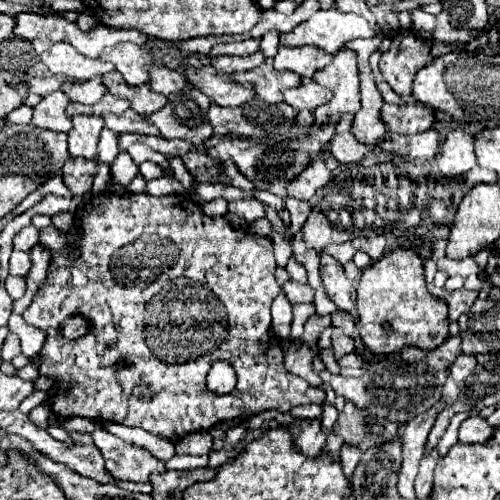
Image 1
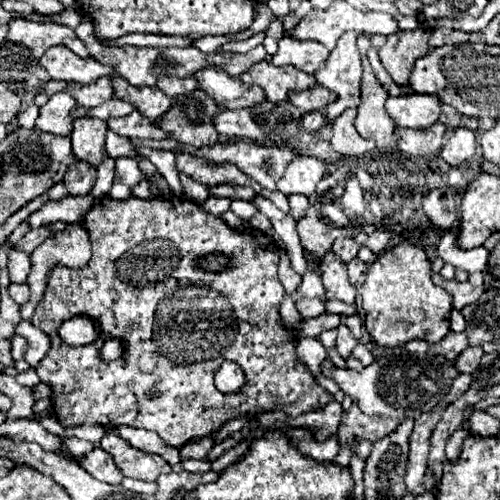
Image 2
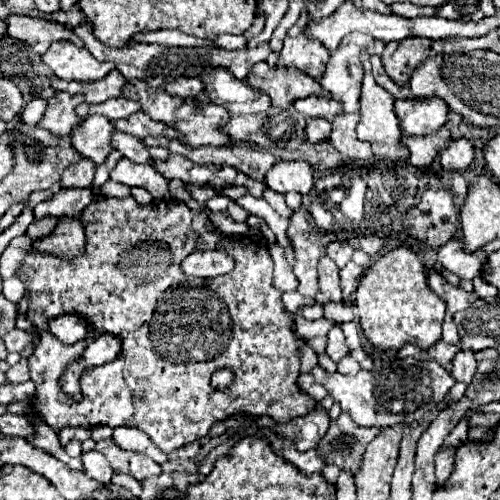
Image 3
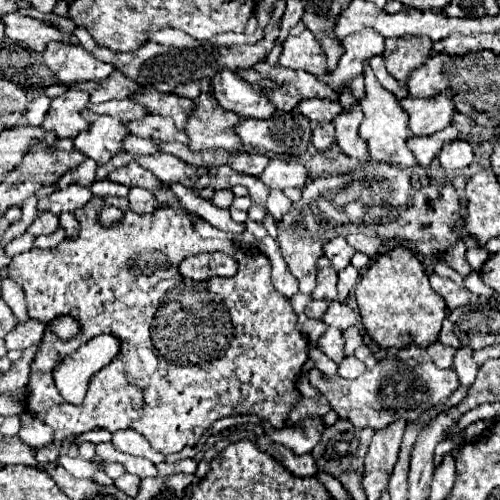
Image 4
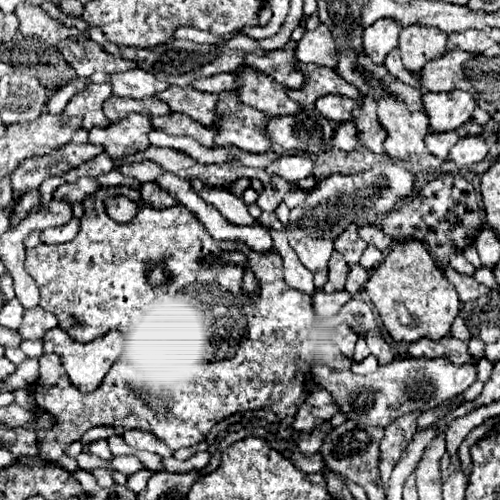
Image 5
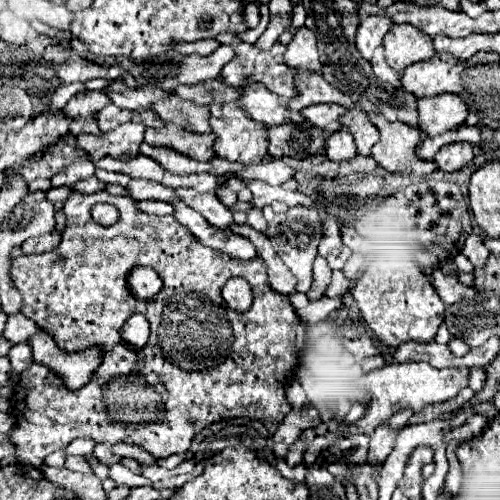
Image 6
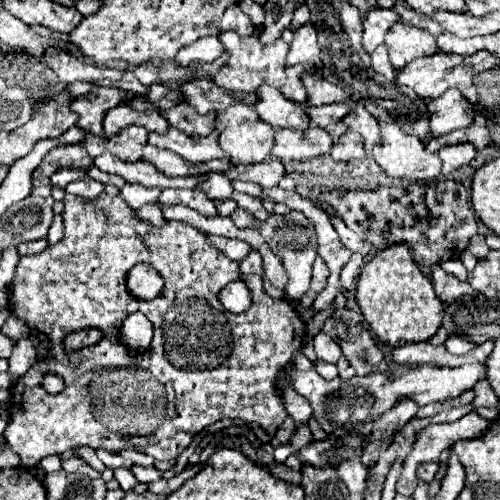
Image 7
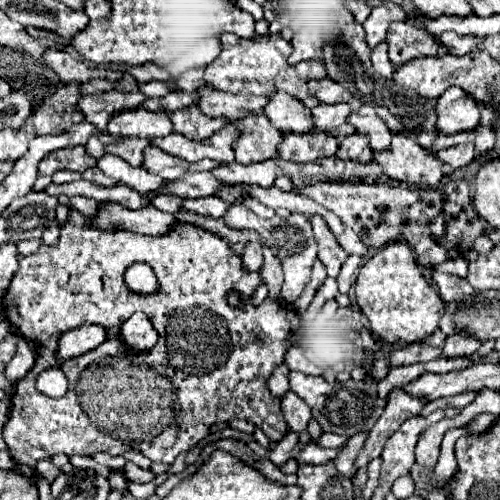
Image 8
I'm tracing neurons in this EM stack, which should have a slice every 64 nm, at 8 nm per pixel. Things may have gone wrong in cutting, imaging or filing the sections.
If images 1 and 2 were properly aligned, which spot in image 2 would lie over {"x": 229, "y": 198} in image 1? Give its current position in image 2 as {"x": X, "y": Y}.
{"x": 232, "y": 197}

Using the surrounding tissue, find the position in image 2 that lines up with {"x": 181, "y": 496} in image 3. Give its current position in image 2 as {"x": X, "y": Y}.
{"x": 192, "y": 496}

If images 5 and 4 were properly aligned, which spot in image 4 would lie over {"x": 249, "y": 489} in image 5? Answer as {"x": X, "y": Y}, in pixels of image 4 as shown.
{"x": 236, "y": 495}

